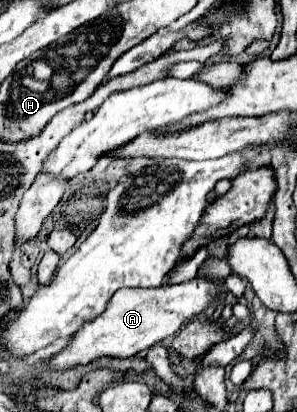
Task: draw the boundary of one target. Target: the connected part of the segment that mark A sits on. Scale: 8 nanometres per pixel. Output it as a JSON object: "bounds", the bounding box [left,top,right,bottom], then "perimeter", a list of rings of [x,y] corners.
{"bounds":[52,278,218,368],"perimeter":[[[194,278],[182,284],[174,284],[174,286],[158,286],[158,288],[122,288],[114,294],[114,298],[110,298],[108,308],[94,318],[92,322],[86,322],[86,326],[82,326],[82,330],[76,332],[74,342],[70,342],[62,352],[58,352],[52,360],[54,368],[68,368],[74,364],[90,364],[96,358],[102,356],[112,356],[112,358],[128,358],[134,356],[142,350],[148,350],[150,346],[162,342],[168,336],[174,336],[182,324],[194,320],[198,314],[202,314],[204,310],[208,310],[216,300],[218,300],[218,286],[206,278]]]}

